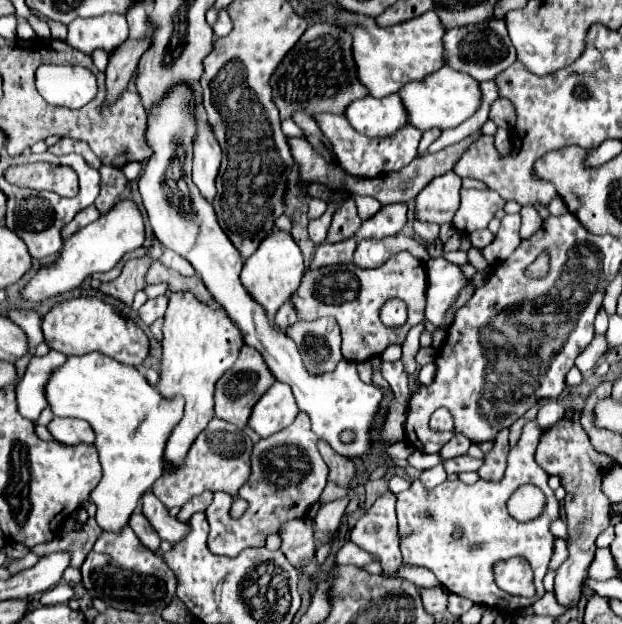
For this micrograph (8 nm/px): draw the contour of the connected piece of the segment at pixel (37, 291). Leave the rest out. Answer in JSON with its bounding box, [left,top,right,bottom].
[23,200,145,302]

